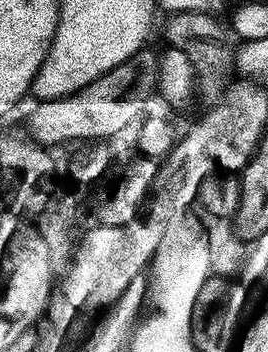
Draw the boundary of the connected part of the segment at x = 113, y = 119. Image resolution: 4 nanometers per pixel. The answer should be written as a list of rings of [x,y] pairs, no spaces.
[[[144,47],[140,53],[133,55],[133,59],[121,63],[121,67],[113,67],[113,71],[89,83],[89,87],[56,101],[35,103],[31,109],[29,136],[41,146],[52,147],[81,137],[107,139],[103,137],[115,137],[125,132],[135,120],[134,125],[144,116],[147,100],[156,96],[160,58],[160,54],[155,54],[151,47]]]

